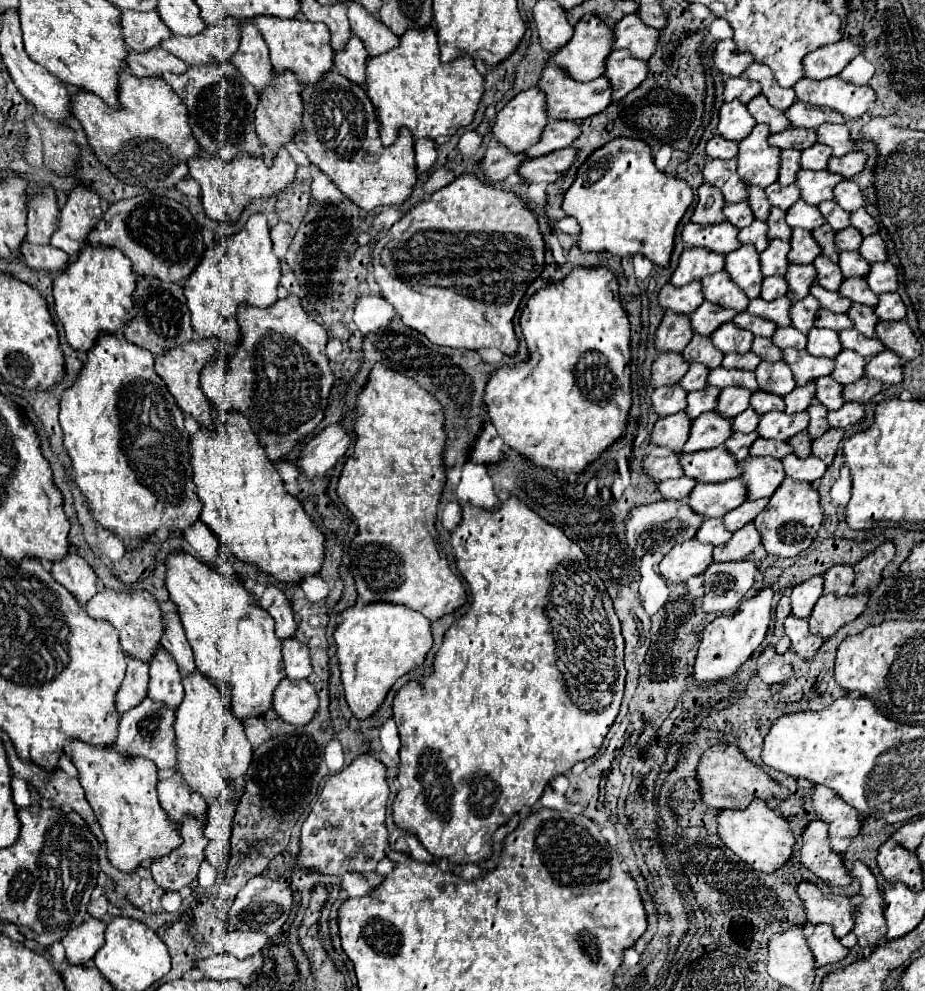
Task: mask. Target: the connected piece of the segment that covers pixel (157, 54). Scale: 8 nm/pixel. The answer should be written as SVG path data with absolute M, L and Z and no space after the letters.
M154 47L148 49L144 53L136 53L136 51L128 51L126 55L126 65L130 69L130 73L134 73L136 77L148 77L148 75L162 75L166 71L172 73L184 73L188 69L188 65L184 65L184 61L180 61L176 55L168 53L162 47Z

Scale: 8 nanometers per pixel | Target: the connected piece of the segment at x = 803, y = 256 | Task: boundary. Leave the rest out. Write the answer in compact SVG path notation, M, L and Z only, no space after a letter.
M794 229L790 239L790 263L812 263L820 255L820 247L816 247L816 241L812 239L808 229Z

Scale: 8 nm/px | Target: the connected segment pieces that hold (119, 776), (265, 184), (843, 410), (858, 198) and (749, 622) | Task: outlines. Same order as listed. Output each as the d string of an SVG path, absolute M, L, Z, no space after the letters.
M80 739L70 741L70 755L78 767L86 799L106 835L108 859L114 867L120 871L134 871L138 865L148 867L152 859L170 853L180 845L180 827L168 817L156 795L158 767L154 761L120 753L116 745L96 747Z
M280 147L280 151L276 153L272 165L266 165L262 157L252 157L250 153L238 153L230 163L222 163L216 155L200 155L196 159L190 159L188 167L190 167L190 177L200 183L200 195L206 213L222 223L236 221L242 207L250 199L270 197L282 191L286 185L294 181L296 173L296 163L284 147Z
M852 401L844 403L844 405L842 405L840 409L836 409L836 411L828 411L828 415L826 415L830 427L832 427L832 425L846 425L846 427L850 427L850 425L854 425L856 421L860 421L862 417L864 417L862 405L860 405L860 403L852 403Z
M844 179L834 187L834 201L844 211L856 211L864 205L864 197L860 193L860 187L850 179Z
M764 587L754 597L740 601L740 607L732 617L718 617L706 625L706 631L702 633L696 665L694 665L696 683L710 683L710 681L730 677L760 647L770 623L772 595L774 589Z

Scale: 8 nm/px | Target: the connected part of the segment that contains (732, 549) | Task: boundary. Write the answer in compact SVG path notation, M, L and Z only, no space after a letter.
M754 523L744 525L732 533L732 539L724 545L714 547L714 561L742 561L760 545L760 533Z

